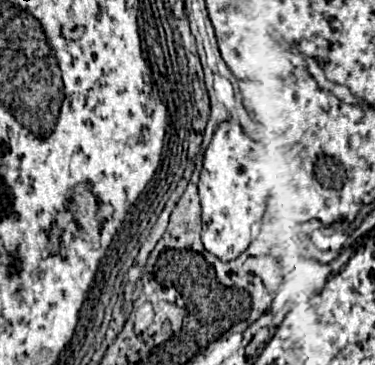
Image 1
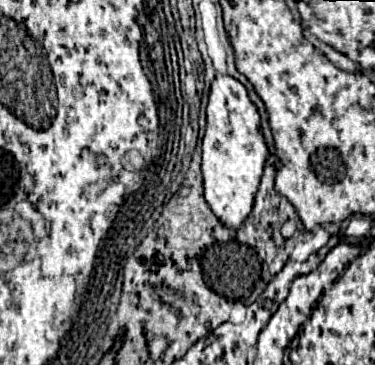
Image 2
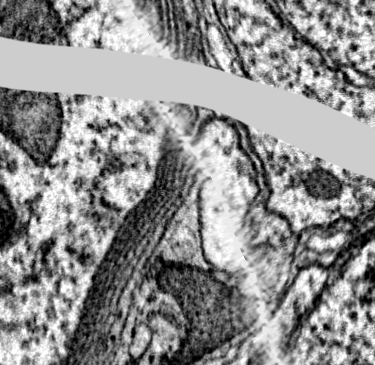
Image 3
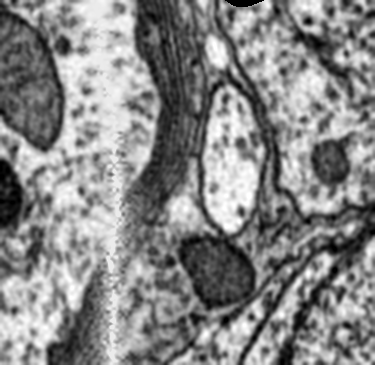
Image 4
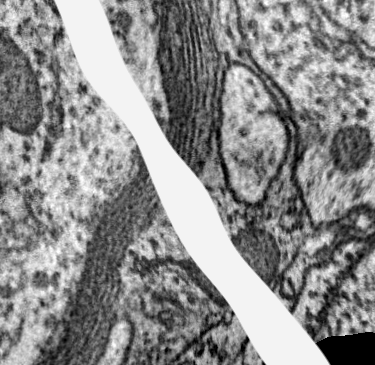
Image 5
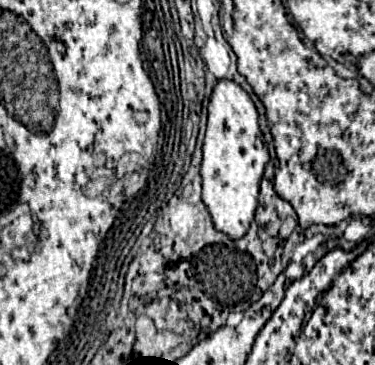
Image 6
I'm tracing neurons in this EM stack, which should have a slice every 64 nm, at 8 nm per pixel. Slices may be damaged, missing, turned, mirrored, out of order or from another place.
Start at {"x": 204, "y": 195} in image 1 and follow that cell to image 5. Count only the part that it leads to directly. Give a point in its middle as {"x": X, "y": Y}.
{"x": 254, "y": 133}

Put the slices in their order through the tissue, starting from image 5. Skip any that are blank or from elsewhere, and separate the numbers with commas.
5, 2, 6, 4, 3, 1

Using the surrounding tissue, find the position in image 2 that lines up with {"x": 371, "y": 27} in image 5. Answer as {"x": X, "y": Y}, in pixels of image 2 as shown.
{"x": 358, "y": 34}

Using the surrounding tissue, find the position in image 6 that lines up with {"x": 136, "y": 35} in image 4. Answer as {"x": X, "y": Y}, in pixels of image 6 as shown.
{"x": 137, "y": 44}

